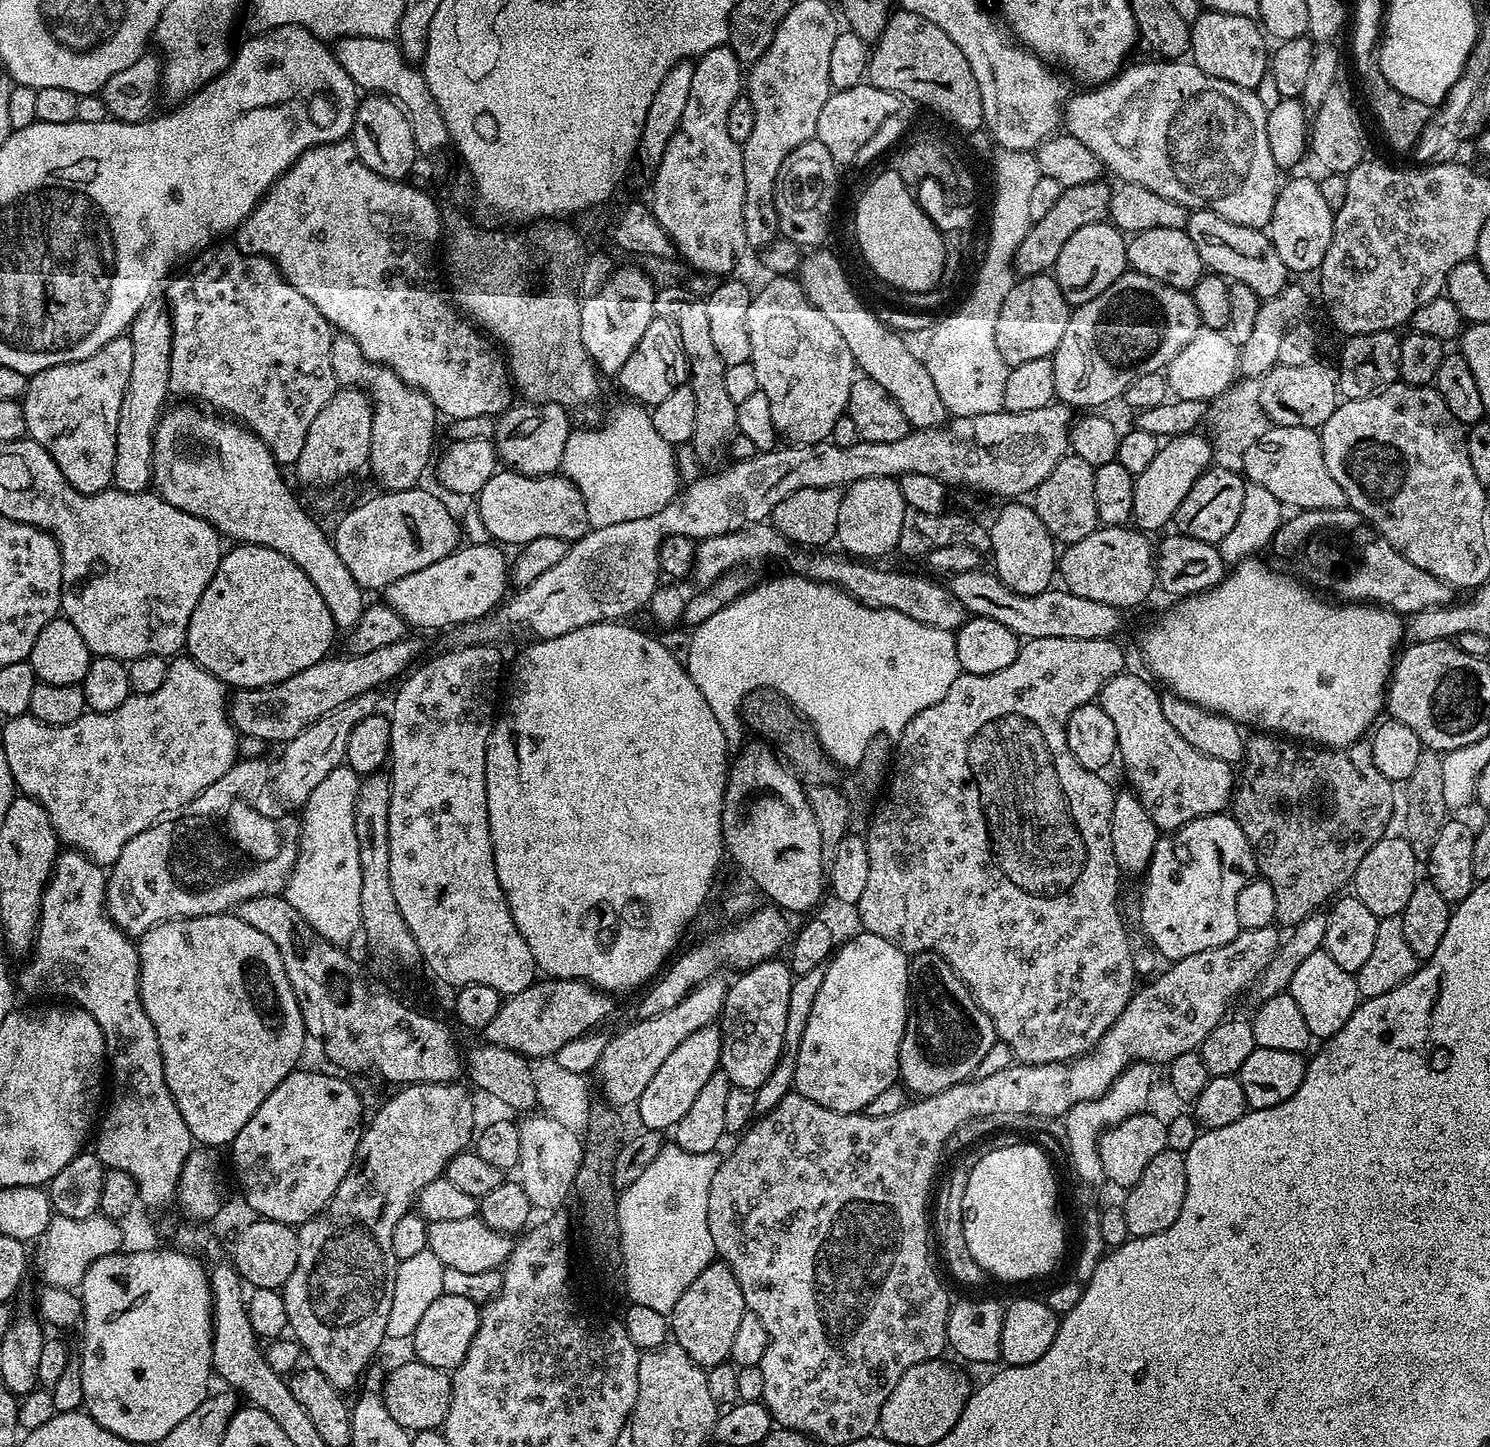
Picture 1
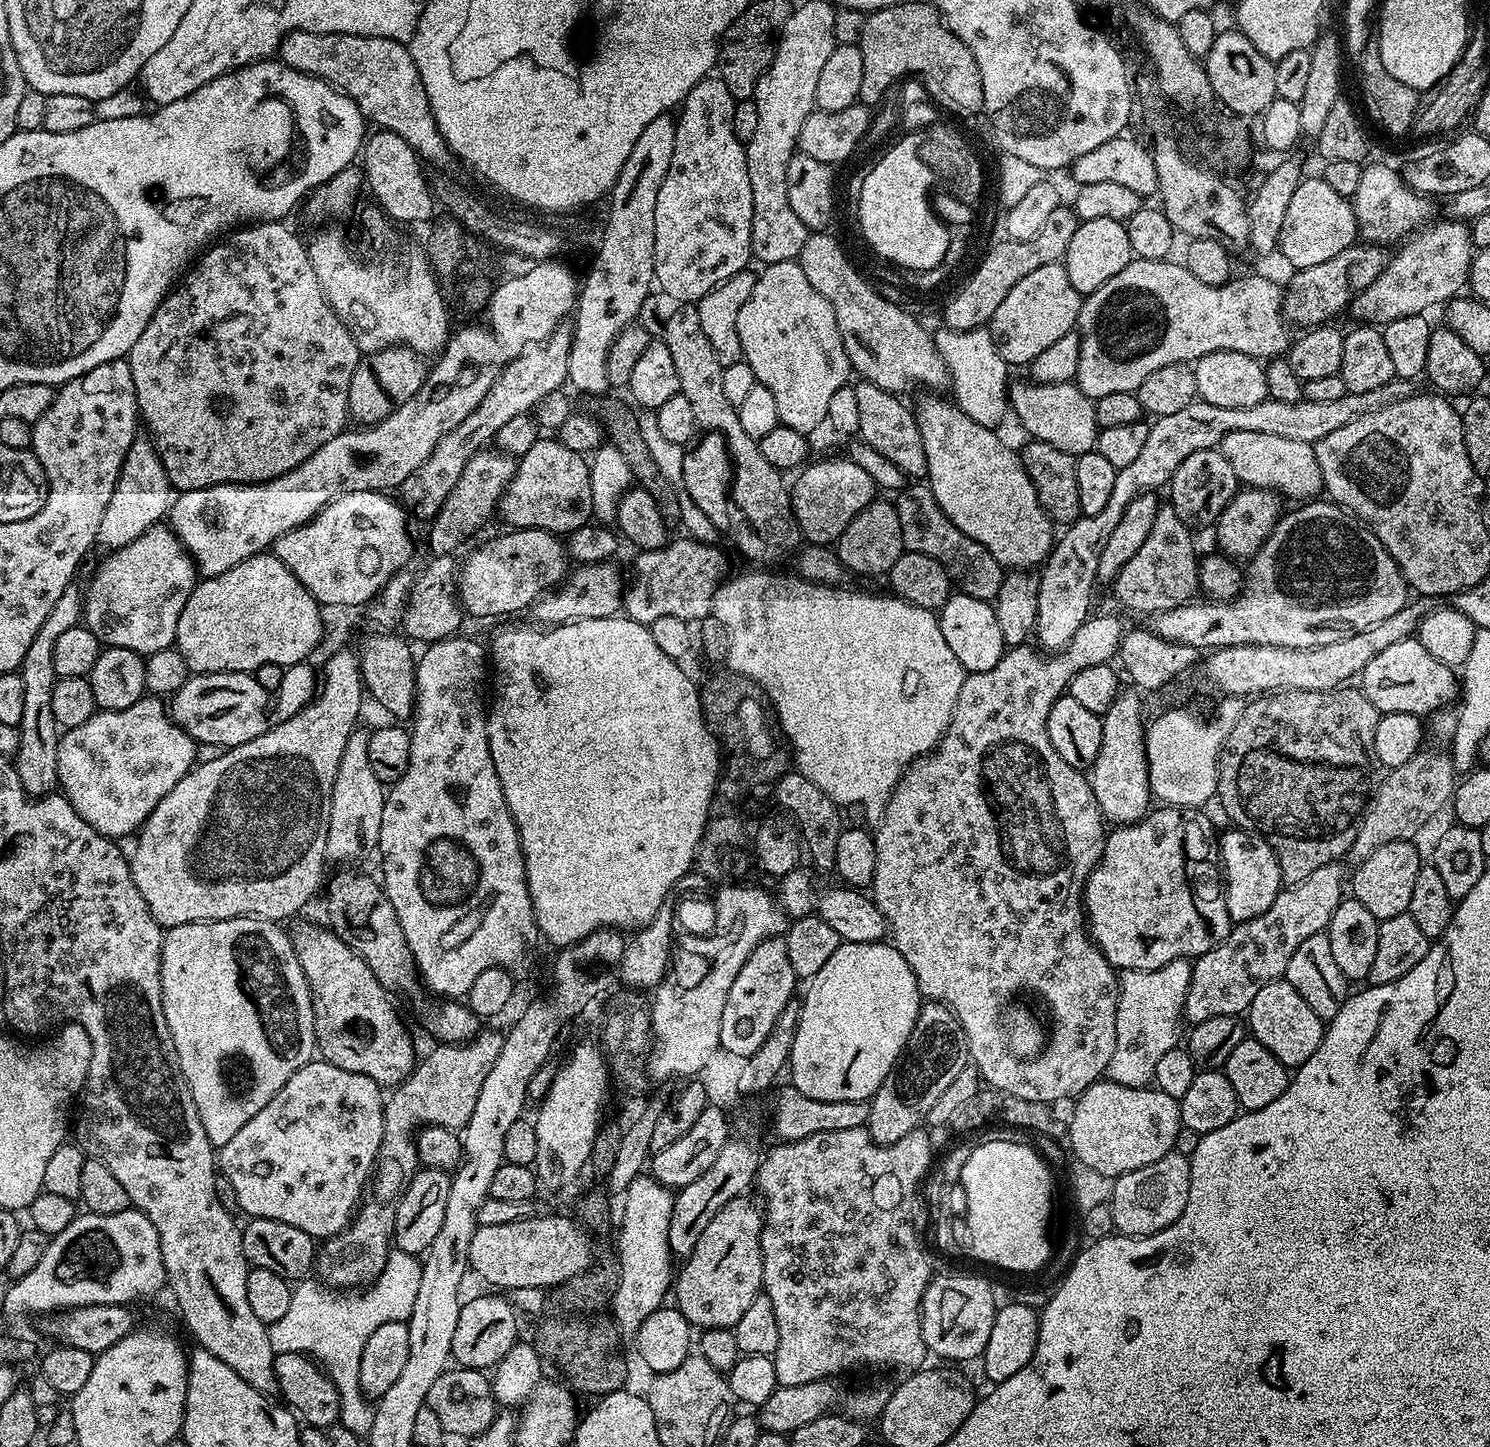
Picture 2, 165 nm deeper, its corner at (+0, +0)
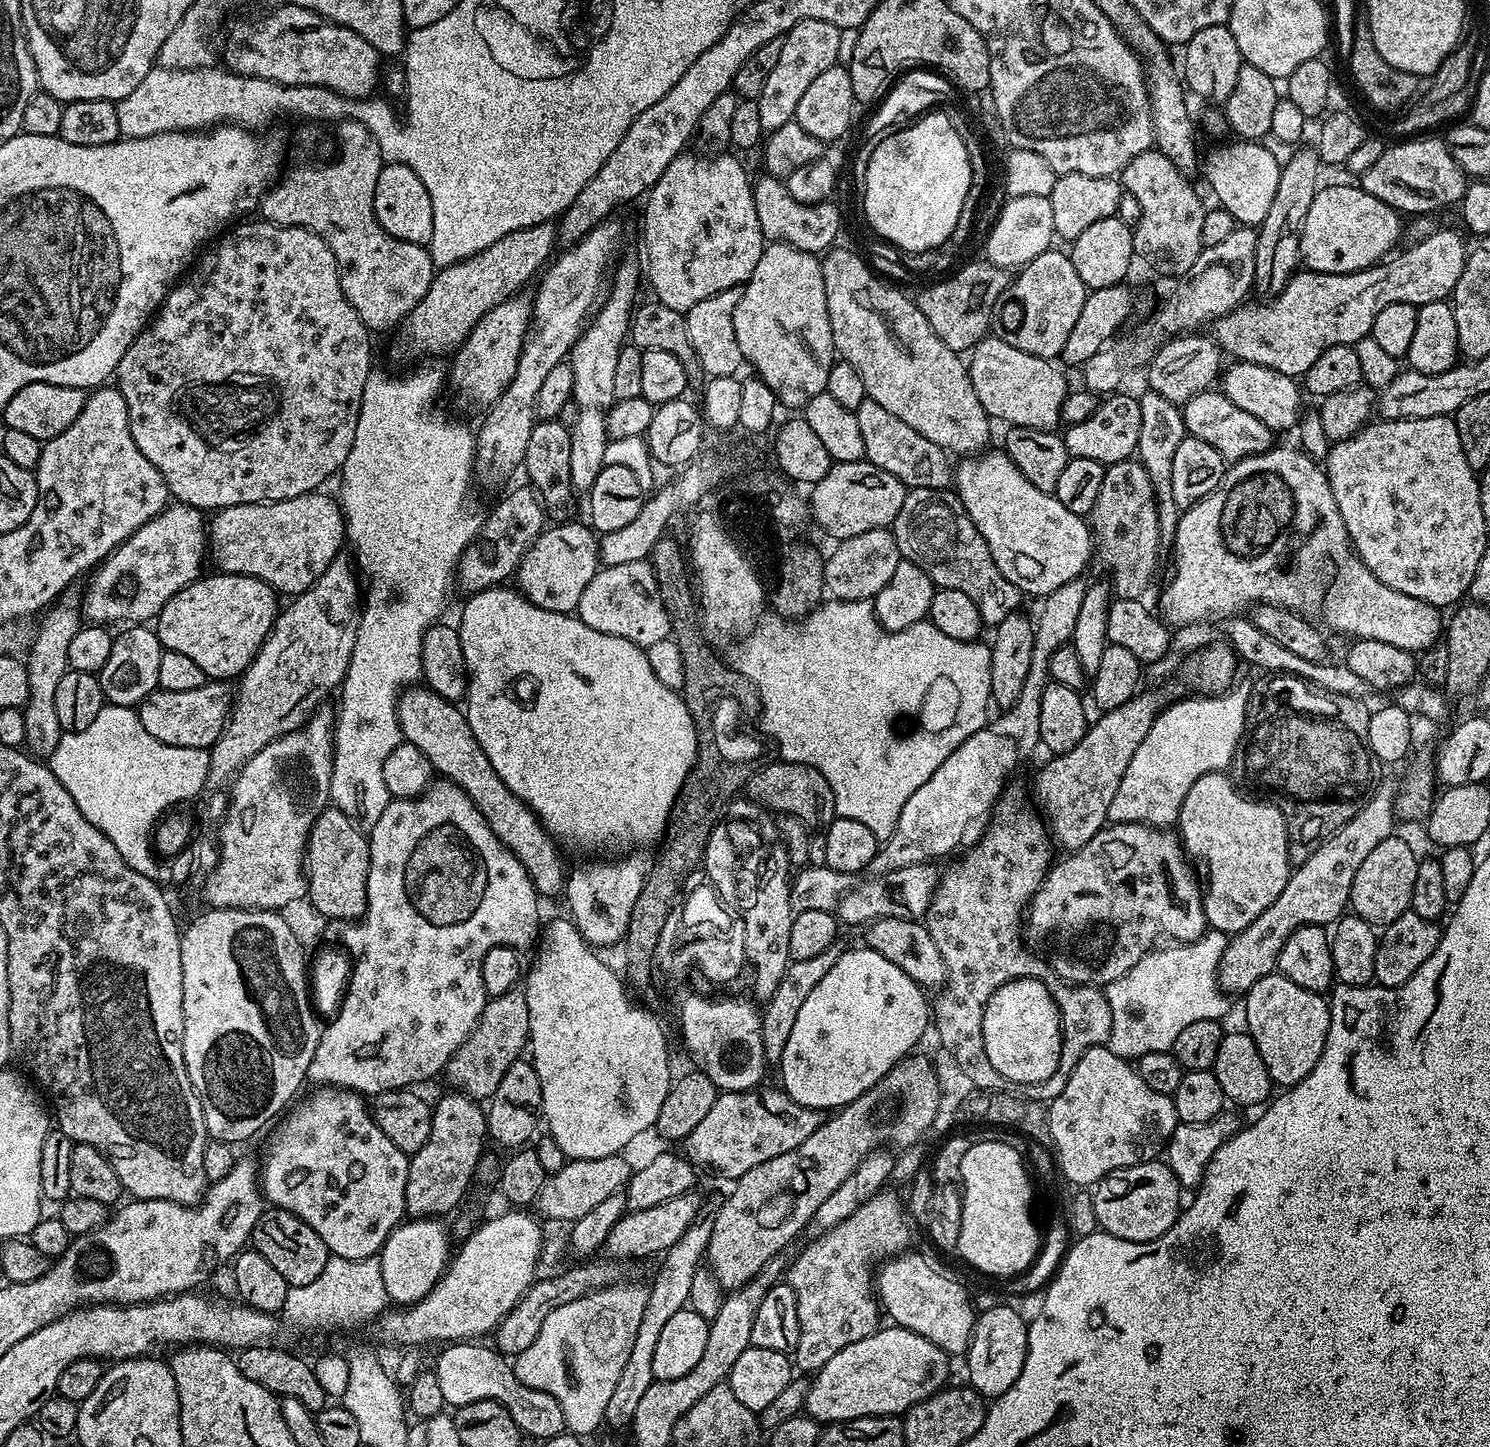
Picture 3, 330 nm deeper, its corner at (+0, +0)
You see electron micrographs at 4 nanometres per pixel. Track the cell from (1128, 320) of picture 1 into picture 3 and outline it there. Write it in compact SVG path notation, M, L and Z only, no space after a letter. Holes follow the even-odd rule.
M1444 228L1441 230L1433 230L1425 240L1417 240L1409 243L1409 248L1405 252L1397 251L1395 254L1389 255L1387 259L1379 264L1372 265L1371 268L1364 268L1361 272L1347 272L1346 274L1330 274L1329 272L1309 272L1307 270L1297 271L1292 281L1282 289L1279 296L1273 296L1267 302L1256 302L1260 304L1252 304L1253 302L1245 302L1239 308L1235 308L1230 314L1221 317L1215 321L1214 339L1225 353L1228 352L1237 361L1245 360L1246 362L1254 362L1258 366L1266 366L1270 370L1278 370L1278 374L1286 374L1293 378L1302 378L1306 374L1306 370L1310 370L1310 366L1314 366L1314 361L1322 355L1322 350L1330 350L1330 346L1342 346L1350 344L1355 346L1362 337L1369 335L1374 326L1374 318L1378 318L1385 306L1390 306L1394 302L1406 302L1407 304L1415 304L1417 306L1426 302L1438 302L1439 300L1448 300L1453 290L1458 286L1458 278L1462 278L1462 270L1464 264L1468 261L1469 245L1464 245L1464 240L1452 228Z

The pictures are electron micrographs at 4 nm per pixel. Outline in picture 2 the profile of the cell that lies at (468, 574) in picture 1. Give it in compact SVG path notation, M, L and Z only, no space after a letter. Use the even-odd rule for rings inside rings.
M518 528L508 530L505 536L497 540L488 540L481 548L476 548L464 564L458 568L458 599L460 607L469 617L472 616L508 616L511 612L531 609L532 605L556 587L570 571L570 557L562 547L559 535L538 530L537 528Z

